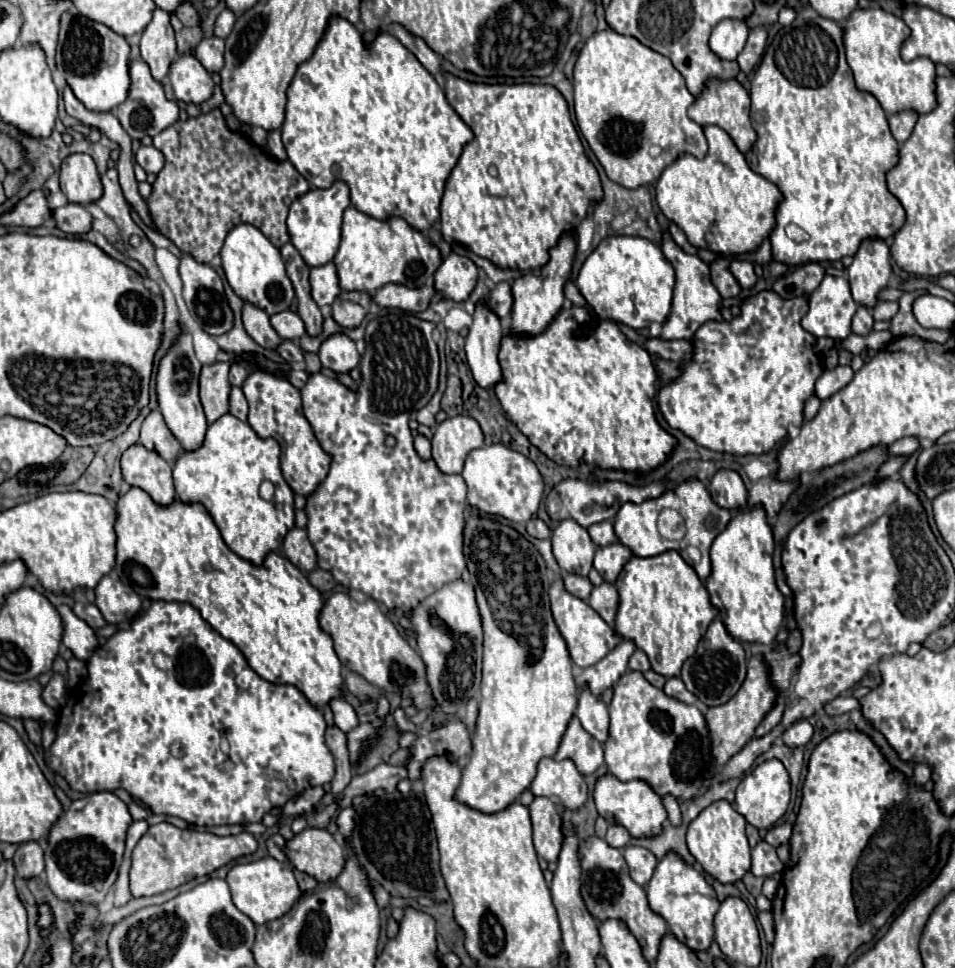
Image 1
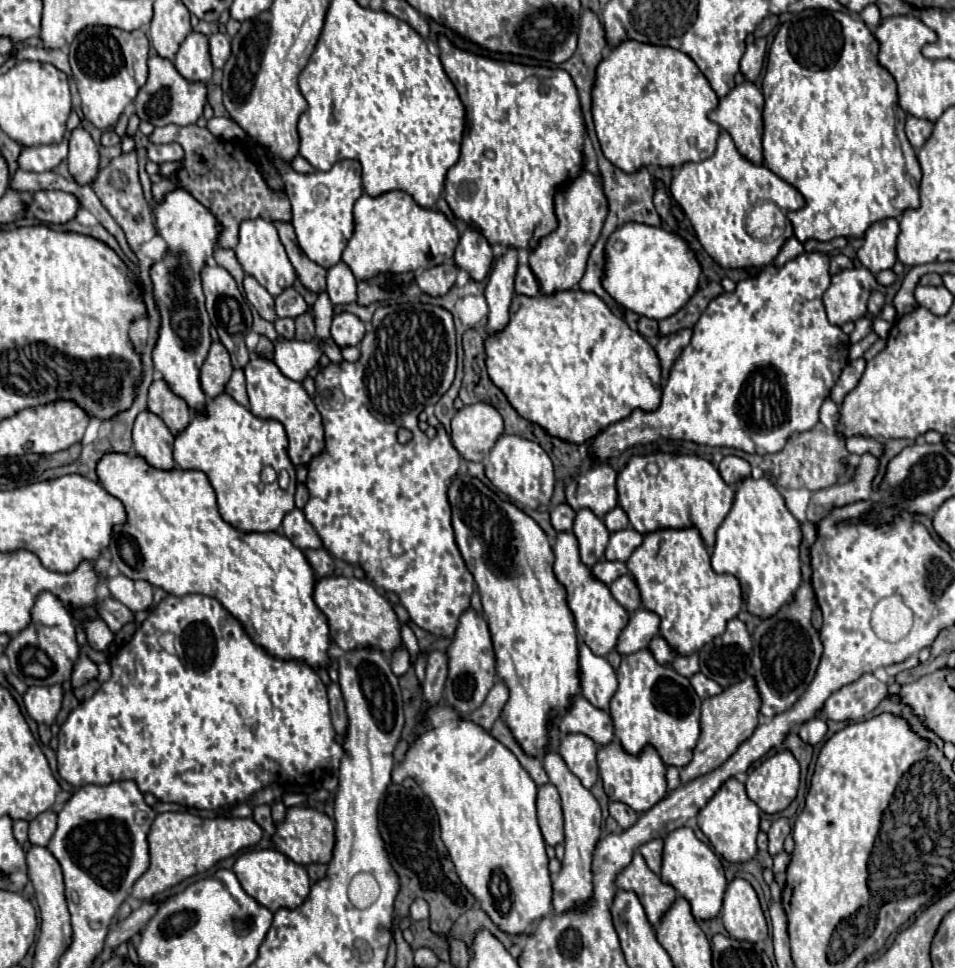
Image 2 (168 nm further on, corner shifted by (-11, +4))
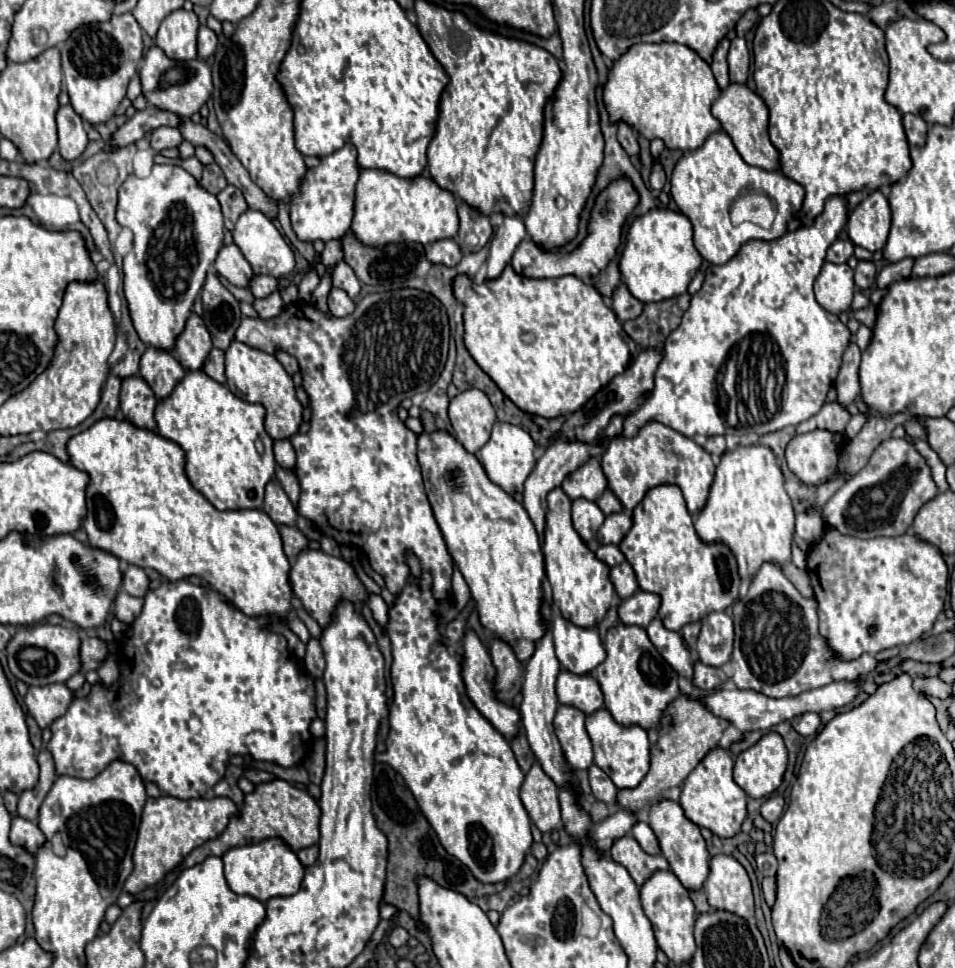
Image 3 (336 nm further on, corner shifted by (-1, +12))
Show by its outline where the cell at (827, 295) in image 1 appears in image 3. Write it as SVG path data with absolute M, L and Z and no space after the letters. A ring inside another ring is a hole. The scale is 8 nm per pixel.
M823 264L821 274L815 280L815 298L827 312L841 314L849 310L853 290L853 270L849 264Z

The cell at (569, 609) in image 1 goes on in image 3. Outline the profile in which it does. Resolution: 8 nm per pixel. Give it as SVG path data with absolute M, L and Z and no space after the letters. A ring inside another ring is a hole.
M555 488L549 494L551 494L551 510L547 510L543 556L545 556L545 574L553 592L553 604L559 606L561 614L571 622L575 622L577 626L595 626L601 622L615 596L615 588L609 580L611 568L605 562L601 562L595 556L595 552L589 550L589 546L581 540L581 536L573 528L569 512L571 508L569 496L561 488Z

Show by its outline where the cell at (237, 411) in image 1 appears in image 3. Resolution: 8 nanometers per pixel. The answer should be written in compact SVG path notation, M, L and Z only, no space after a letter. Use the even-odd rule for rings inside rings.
M211 348L203 362L203 370L217 382L225 384L225 352L219 348Z

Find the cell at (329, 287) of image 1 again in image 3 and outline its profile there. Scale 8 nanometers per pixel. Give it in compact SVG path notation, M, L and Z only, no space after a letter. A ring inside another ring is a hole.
M337 262L337 266L331 270L331 276L333 276L333 286L339 286L341 290L345 290L351 298L355 298L361 290L361 282L359 278L355 276L353 268L347 264L347 262Z

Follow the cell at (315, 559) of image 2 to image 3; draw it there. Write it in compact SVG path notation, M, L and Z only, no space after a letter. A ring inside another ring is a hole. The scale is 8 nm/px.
M279 526L279 532L281 532L281 540L283 540L283 550L285 550L287 558L293 562L295 554L299 554L303 548L307 548L307 538L295 526Z

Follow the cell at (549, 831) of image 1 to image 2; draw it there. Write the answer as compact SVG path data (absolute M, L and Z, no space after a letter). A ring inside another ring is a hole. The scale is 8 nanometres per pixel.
M545 784L537 794L537 818L543 838L549 846L563 844L563 814L559 792L553 784Z

